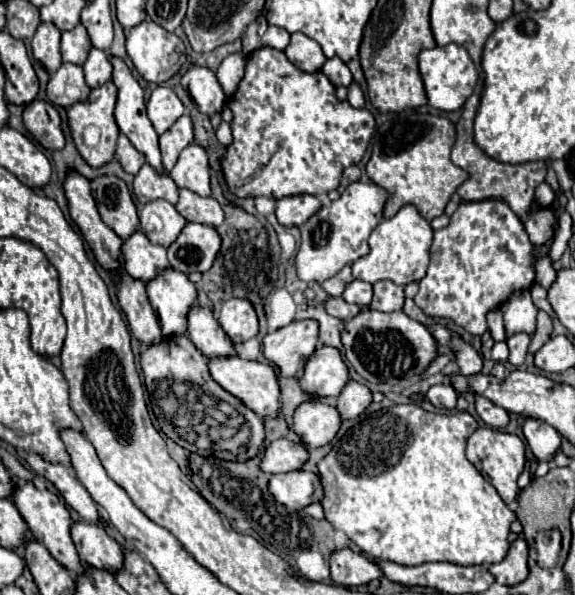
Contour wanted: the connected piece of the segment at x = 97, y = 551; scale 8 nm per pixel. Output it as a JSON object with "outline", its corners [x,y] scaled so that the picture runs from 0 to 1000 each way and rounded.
{"outline":[[[129,879],[125,906],[132,913],[139,939],[157,946],[163,956],[205,963],[216,953],[212,916],[202,906],[188,903],[177,886],[153,879]]]}

